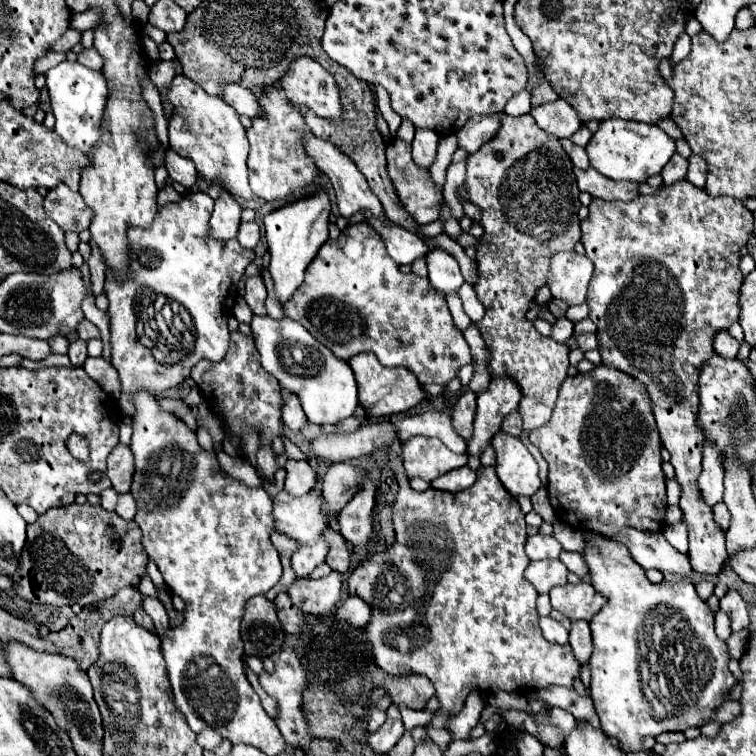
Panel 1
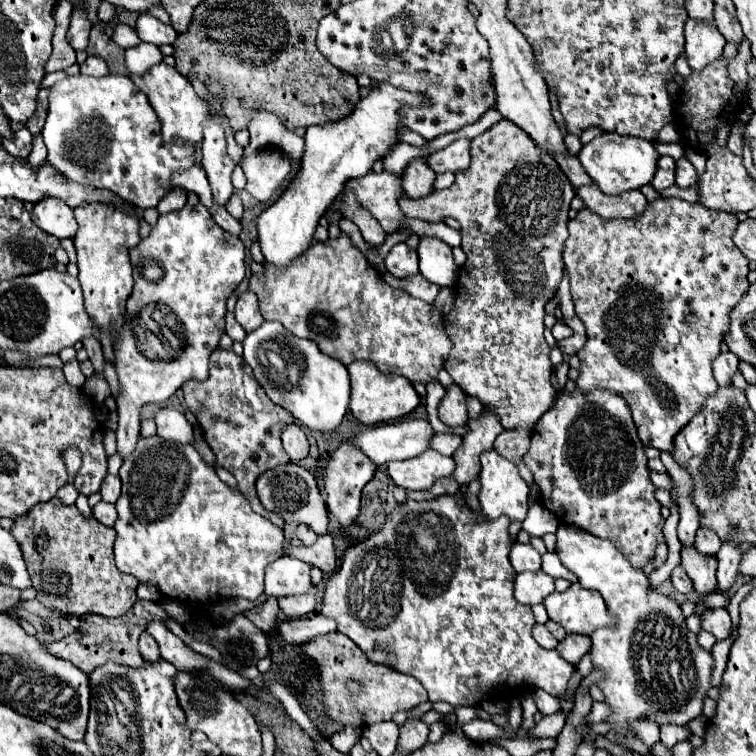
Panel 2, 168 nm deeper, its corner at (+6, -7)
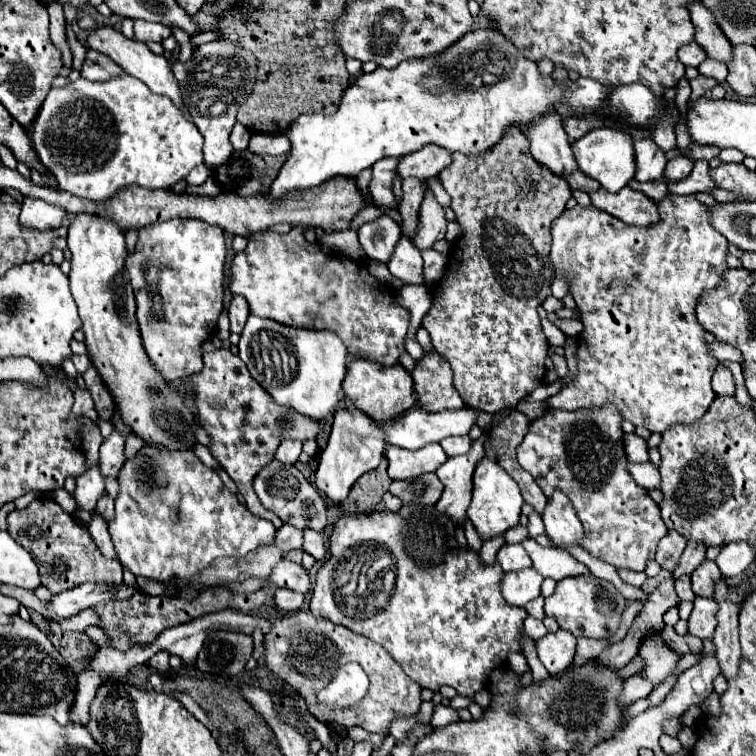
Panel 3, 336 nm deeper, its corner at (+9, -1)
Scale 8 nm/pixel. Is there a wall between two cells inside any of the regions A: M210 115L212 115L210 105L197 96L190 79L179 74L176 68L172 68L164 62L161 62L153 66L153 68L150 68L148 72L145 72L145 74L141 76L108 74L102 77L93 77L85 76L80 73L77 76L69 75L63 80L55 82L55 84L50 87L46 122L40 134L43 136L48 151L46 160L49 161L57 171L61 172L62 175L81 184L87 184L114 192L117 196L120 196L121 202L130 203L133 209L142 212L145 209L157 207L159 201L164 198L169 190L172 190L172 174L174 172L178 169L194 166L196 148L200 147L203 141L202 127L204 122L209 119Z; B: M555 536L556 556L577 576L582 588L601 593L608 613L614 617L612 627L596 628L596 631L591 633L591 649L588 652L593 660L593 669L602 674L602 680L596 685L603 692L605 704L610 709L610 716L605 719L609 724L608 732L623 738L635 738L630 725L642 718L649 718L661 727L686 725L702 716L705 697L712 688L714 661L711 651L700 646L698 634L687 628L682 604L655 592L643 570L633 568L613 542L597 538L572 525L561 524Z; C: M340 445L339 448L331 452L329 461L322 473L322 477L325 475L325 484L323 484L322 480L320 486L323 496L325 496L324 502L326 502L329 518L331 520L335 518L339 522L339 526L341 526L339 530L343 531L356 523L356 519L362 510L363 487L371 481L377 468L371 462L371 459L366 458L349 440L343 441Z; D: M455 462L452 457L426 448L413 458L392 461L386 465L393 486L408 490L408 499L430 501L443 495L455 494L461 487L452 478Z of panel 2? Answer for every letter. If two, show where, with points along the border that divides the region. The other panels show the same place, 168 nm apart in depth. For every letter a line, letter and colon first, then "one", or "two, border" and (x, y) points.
A: two, border (130, 76), (152, 107), (160, 124), (160, 136), (170, 142), (180, 140), (196, 147)
B: one
C: one
D: two, border (451, 476), (440, 477), (427, 489), (408, 491)

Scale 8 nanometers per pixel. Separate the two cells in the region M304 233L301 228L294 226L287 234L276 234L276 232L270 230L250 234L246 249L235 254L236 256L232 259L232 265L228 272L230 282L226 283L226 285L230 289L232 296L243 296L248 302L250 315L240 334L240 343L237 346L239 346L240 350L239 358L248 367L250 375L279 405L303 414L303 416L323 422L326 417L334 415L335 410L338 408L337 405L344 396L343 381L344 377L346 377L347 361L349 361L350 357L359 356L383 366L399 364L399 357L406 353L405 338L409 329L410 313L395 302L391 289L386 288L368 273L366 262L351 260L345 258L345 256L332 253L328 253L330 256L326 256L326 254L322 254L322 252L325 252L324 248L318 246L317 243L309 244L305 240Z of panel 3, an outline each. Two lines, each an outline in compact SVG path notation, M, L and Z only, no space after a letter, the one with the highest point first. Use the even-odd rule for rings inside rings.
M294 226L287 234L276 234L276 232L271 232L270 230L258 231L250 234L250 236L248 236L246 249L243 252L235 254L236 256L232 259L232 265L228 272L230 282L226 283L230 289L230 294L232 294L232 296L243 296L243 298L246 298L250 315L275 320L280 324L295 328L332 330L332 332L338 334L342 342L345 343L350 357L359 356L382 364L383 366L394 366L394 364L399 364L399 357L406 353L405 338L409 329L410 313L399 305L399 303L395 302L393 291L391 291L391 289L386 288L386 286L382 285L381 282L378 282L374 276L371 276L368 273L366 262L351 260L350 258L345 258L345 256L332 253L328 253L330 256L326 256L326 254L322 254L322 252L325 252L324 248L318 246L317 243L309 244L305 240L304 233L305 232L301 228Z
M249 315L239 342L239 358L273 401L321 422L334 415L344 396L343 381L350 359L338 334L332 330L285 326L275 320Z

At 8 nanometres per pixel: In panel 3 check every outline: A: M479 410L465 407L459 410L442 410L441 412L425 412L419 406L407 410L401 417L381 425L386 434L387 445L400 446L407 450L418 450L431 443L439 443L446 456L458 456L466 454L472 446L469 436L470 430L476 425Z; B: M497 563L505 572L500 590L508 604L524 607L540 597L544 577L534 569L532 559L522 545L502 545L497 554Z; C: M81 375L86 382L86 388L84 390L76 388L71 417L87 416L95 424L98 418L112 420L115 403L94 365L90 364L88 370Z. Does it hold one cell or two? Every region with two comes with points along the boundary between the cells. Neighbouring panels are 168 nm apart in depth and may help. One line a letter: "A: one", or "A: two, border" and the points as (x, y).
A: two, border (468, 435), (448, 435), (438, 442)
B: two, border (532, 567), (507, 571), (505, 573)
C: two, border (85, 389), (90, 394), (95, 412), (99, 417)

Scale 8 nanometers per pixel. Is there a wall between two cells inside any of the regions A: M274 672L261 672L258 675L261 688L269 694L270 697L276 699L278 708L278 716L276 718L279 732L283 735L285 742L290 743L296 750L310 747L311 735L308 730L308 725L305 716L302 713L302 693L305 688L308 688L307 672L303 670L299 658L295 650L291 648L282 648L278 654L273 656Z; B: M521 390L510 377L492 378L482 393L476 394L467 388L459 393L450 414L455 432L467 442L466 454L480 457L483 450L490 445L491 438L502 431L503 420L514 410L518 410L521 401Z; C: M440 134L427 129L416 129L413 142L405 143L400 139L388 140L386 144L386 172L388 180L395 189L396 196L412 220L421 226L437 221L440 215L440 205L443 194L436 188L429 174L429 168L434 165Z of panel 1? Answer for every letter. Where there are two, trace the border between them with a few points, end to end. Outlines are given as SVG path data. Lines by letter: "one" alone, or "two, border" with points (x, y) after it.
A: one
B: two, border (476, 394), (476, 407), (471, 425), (471, 436), (467, 442)
C: two, border (411, 144), (411, 160), (418, 167), (428, 169)

